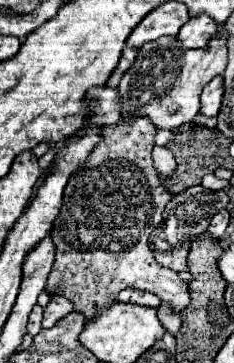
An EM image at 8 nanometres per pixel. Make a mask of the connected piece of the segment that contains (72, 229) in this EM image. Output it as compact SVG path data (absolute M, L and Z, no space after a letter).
M139 115L135 119L125 119L117 125L105 127L103 135L105 139L93 149L85 165L71 175L65 187L61 213L53 221L51 229L51 239L55 243L55 263L45 289L49 295L67 297L75 305L75 311L83 313L87 321L103 313L115 301L115 295L127 287L155 293L163 305L169 305L173 313L181 313L191 301L189 283L183 281L173 269L159 265L153 257L153 251L149 249L149 235L153 227L161 223L161 213L173 197L161 181L155 185L149 181L149 177L157 177L151 161L157 127L151 127L151 119L143 119Z

